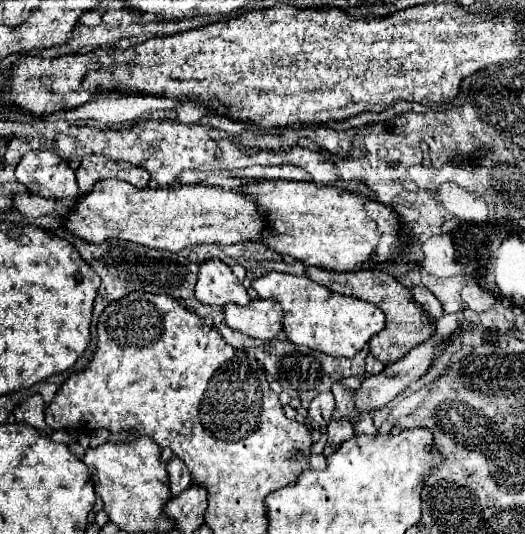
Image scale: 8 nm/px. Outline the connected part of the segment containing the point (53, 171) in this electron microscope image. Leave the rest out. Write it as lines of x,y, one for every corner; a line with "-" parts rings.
28,152
16,166
16,178
32,194
54,200
78,198
74,168
54,152

